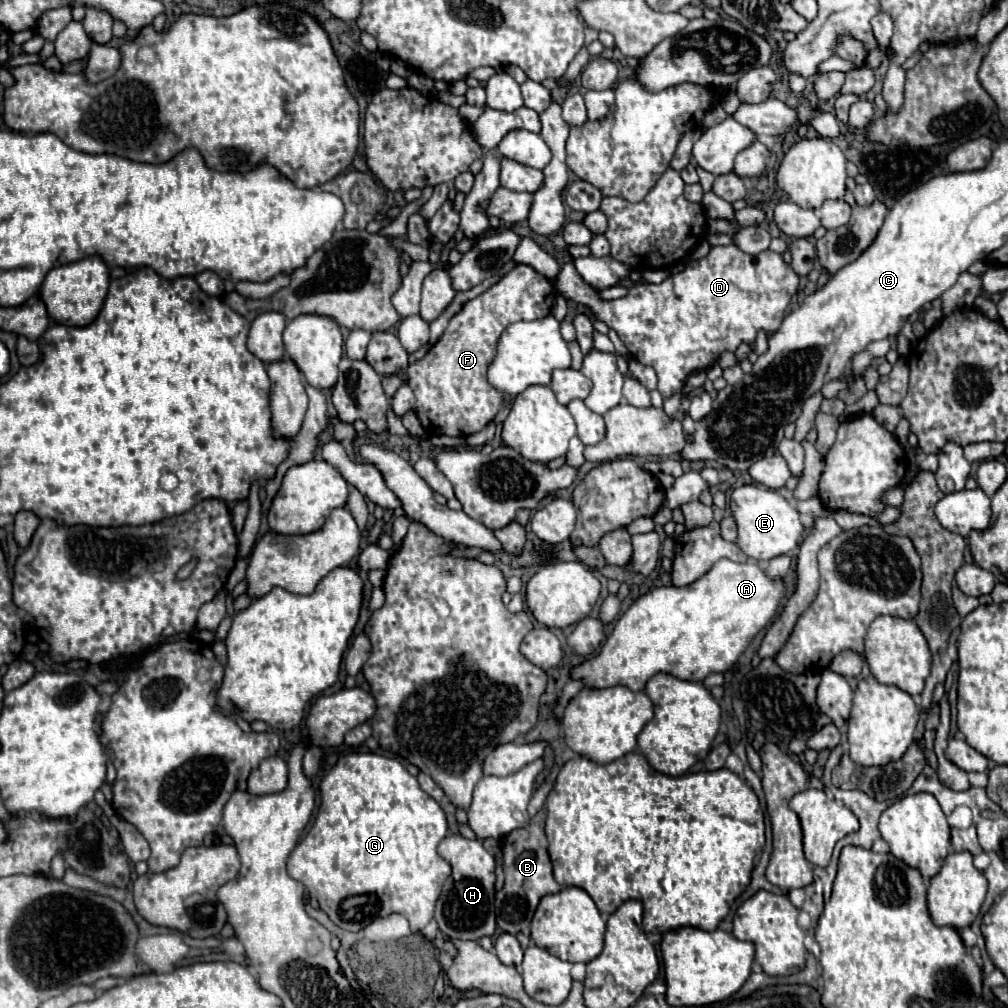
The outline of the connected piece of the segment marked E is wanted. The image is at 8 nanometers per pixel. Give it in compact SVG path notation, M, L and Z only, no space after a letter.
M750 484L736 488L730 496L730 510L738 524L738 546L748 558L758 562L768 562L776 556L788 554L798 546L804 532L798 510L780 492L766 486Z

